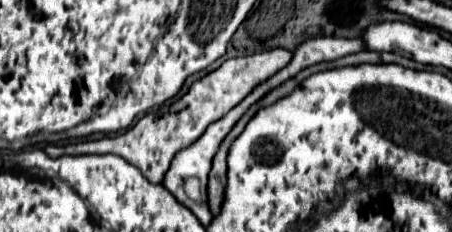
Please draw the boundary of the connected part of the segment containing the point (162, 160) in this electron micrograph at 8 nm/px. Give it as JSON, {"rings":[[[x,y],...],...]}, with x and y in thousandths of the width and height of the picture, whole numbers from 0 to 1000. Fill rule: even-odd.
{"rings":[[[604,207],[577,233],[560,233],[560,241],[498,259],[489,293],[427,353],[414,405],[400,414],[392,440],[321,491],[281,569],[254,595],[223,595],[223,603],[201,603],[201,612],[170,612],[170,621],[144,621],[144,629],[113,621],[100,638],[100,655],[113,681],[131,681],[139,664],[259,664],[277,681],[281,698],[290,698],[294,716],[303,716],[308,733],[316,733],[316,759],[330,784],[356,793],[392,655],[400,655],[405,638],[440,603],[440,586],[449,586],[458,543],[471,534],[476,517],[489,517],[493,491],[520,466],[520,448],[529,448],[555,397],[555,379],[600,336],[608,310],[617,310],[617,293],[631,293],[644,267],[644,241],[648,241],[648,216]]]}

